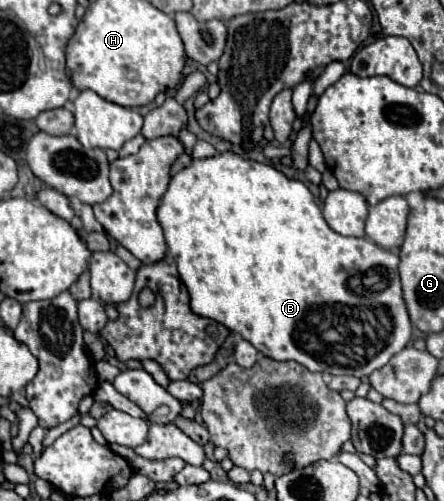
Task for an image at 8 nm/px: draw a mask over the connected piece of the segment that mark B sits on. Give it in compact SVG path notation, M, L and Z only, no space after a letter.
M233 151L217 153L213 157L205 159L193 159L191 165L183 167L179 173L175 173L169 181L169 187L165 195L161 197L161 203L157 207L157 219L165 231L165 241L167 249L173 255L177 269L179 269L179 279L185 283L189 297L191 297L191 311L199 317L209 317L217 323L223 323L227 329L233 333L239 333L243 339L251 341L251 345L261 351L263 355L275 359L275 361L297 361L305 365L309 371L327 371L331 375L355 375L355 377L365 377L371 375L373 371L381 369L383 365L389 363L389 359L399 353L411 339L411 321L409 313L403 301L403 291L401 291L401 281L399 281L399 255L395 251L383 249L377 243L373 243L367 237L345 237L335 233L327 221L323 219L323 213L319 205L315 203L313 193L307 189L305 183L295 181L285 177L281 171L277 171L271 165L243 159L241 155Z

